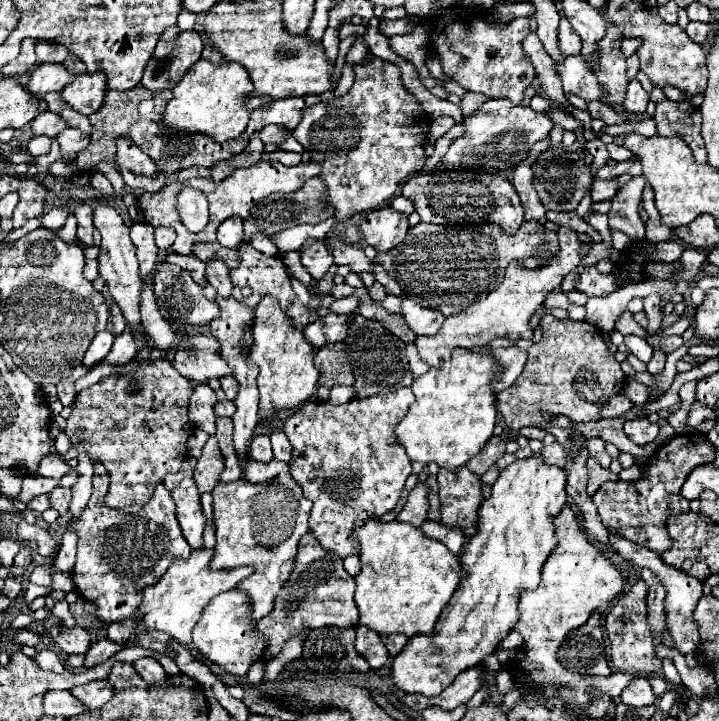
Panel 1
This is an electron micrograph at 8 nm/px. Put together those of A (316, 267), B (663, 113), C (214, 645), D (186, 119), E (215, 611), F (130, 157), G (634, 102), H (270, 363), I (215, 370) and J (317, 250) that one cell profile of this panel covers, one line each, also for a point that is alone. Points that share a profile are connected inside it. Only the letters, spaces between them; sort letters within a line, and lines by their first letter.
A J
B
C E
D
F
G
H
I

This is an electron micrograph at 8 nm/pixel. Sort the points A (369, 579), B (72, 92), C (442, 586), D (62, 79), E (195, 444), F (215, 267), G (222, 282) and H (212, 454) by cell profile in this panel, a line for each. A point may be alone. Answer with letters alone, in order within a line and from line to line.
A C
B
D
E
F G
H

